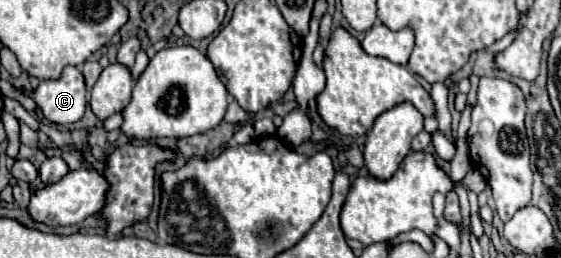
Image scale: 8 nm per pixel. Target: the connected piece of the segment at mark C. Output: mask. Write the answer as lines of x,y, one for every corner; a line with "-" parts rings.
65,66
57,80
41,80
31,98
47,120
55,124
73,124
83,118
87,106
83,74
75,66

